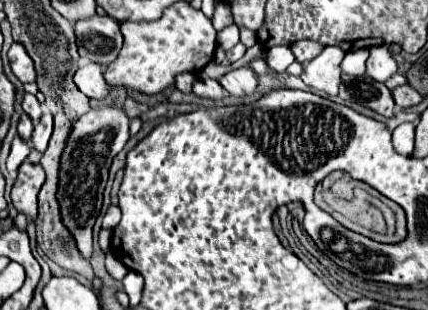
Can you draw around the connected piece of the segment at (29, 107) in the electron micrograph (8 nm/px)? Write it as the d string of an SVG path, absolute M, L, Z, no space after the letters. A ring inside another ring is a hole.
M30 93L24 95L24 99L22 99L22 109L24 109L26 115L30 115L30 119L32 119L34 123L36 123L36 121L40 119L40 115L42 115L42 109L40 109L38 99L36 99L34 95L30 95Z

